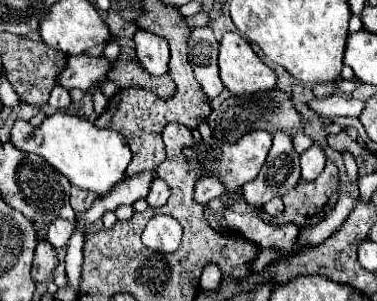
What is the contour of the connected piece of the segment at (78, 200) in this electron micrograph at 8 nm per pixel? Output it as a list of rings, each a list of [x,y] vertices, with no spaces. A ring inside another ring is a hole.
[[[77,186],[71,188],[71,206],[75,208],[75,212],[83,212],[89,210],[89,206],[93,204],[93,200],[97,200],[97,196],[93,192],[85,192]]]

